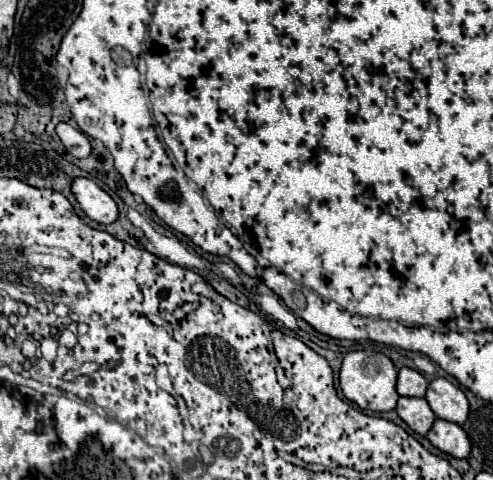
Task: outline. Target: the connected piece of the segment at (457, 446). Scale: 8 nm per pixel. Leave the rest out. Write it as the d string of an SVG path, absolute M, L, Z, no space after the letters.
M435 420L427 438L435 448L455 458L467 458L471 452L471 442L465 430L459 424L453 424L449 420Z

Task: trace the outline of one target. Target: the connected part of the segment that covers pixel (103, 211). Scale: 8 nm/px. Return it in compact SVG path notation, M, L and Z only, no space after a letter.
M75 178L71 184L71 190L91 220L99 224L113 224L119 218L117 202L93 180Z

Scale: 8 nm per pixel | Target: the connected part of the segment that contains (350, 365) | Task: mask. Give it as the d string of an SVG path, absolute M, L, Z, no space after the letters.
M359 350L359 352L349 352L343 358L343 366L341 366L341 374L339 374L339 382L341 382L341 390L343 394L355 402L359 408L363 410L373 410L373 412L387 412L393 410L397 406L399 394L395 390L397 384L397 370L393 366L393 362L375 350Z

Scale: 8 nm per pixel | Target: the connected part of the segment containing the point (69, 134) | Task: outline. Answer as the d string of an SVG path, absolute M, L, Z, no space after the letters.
M57 124L57 134L71 156L87 158L91 154L91 142L81 130L77 130L69 124Z

